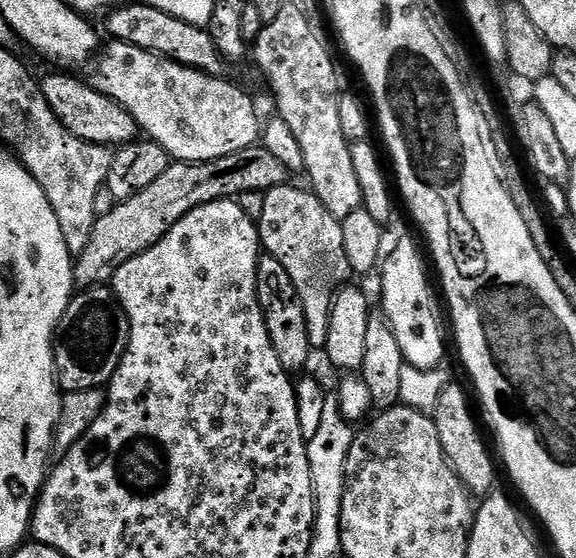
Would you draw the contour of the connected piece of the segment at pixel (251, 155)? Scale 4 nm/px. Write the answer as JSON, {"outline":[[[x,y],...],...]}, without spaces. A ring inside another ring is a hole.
{"outline":[[[259,143],[250,145],[245,151],[233,151],[233,155],[221,155],[221,159],[168,163],[164,173],[152,185],[145,187],[145,191],[114,204],[110,212],[96,216],[93,233],[85,251],[81,251],[74,258],[75,284],[80,290],[106,286],[115,277],[115,272],[125,263],[129,263],[129,259],[133,259],[138,253],[143,253],[149,247],[156,245],[180,219],[189,215],[189,211],[205,203],[239,199],[242,198],[242,193],[262,195],[268,189],[276,189],[288,184],[288,181],[289,174],[286,167]]]}

